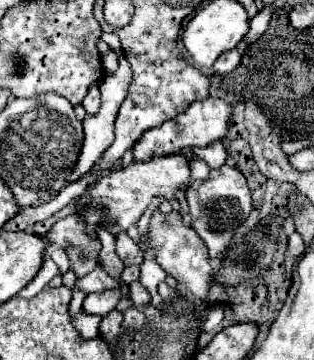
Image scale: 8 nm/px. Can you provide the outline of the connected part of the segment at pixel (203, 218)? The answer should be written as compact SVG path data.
M223 165L221 169L211 169L211 175L205 181L193 181L189 185L187 203L189 203L189 215L193 219L193 229L205 241L211 261L217 265L223 259L223 253L227 251L233 239L233 233L249 217L251 191L247 187L247 181L243 173L235 167Z

